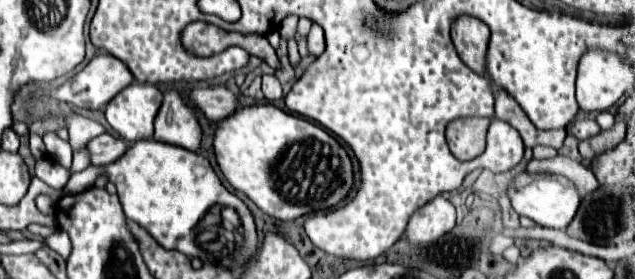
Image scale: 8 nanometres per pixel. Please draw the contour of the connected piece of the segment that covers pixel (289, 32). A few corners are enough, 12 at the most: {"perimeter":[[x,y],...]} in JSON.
{"perimeter":[[288,16],[280,24],[282,40],[296,36],[298,16]]}

